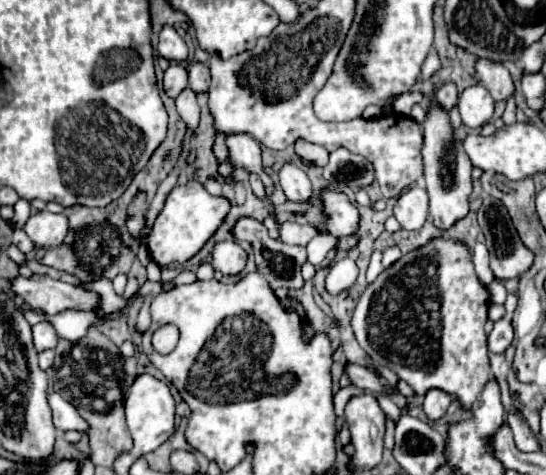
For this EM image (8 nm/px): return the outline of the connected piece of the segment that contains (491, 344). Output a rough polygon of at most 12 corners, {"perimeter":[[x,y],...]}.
{"perimeter":[[512,317],[494,323],[488,351],[504,353],[512,343]]}

